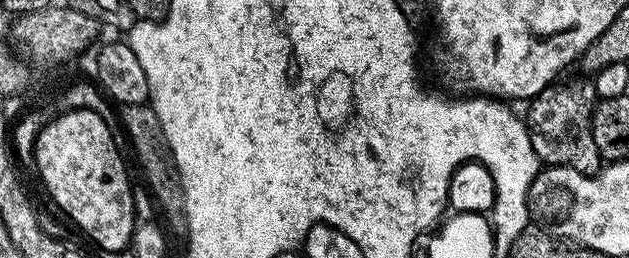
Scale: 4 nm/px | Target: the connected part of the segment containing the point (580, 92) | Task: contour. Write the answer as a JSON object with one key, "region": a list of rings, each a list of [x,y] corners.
{"region":[[[563,80],[561,83],[551,85],[529,102],[530,110],[524,113],[524,117],[529,128],[539,138],[542,136],[546,140],[546,145],[538,143],[534,147],[538,160],[543,166],[563,165],[582,173],[595,174],[604,165],[600,151],[596,147],[596,139],[592,139],[590,130],[596,94],[593,80],[582,80],[586,81],[564,82]]]}

